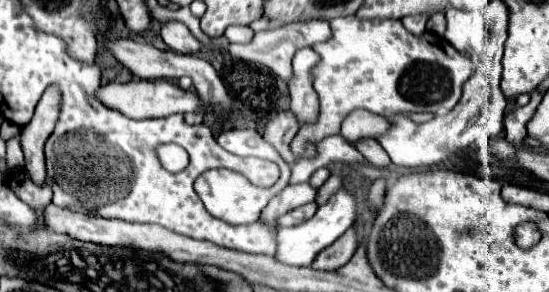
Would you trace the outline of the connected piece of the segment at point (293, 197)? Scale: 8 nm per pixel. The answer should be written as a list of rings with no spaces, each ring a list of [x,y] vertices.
[[[309,182],[303,184],[289,184],[287,188],[283,188],[269,204],[267,208],[261,212],[261,220],[275,224],[275,218],[309,202],[317,200],[317,188],[313,188]]]

